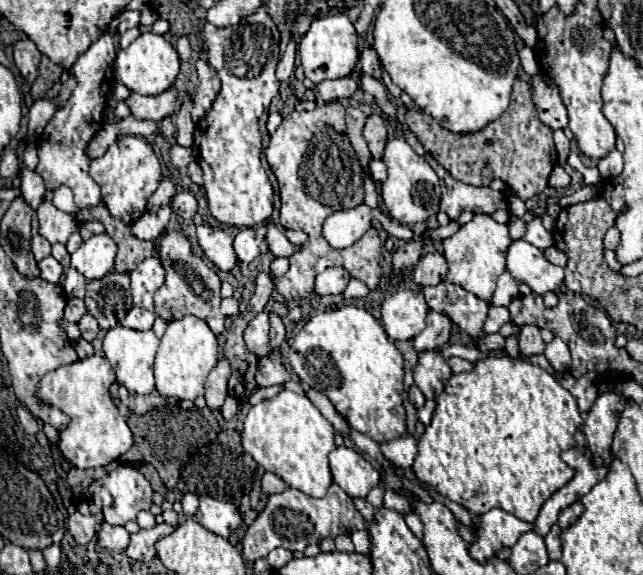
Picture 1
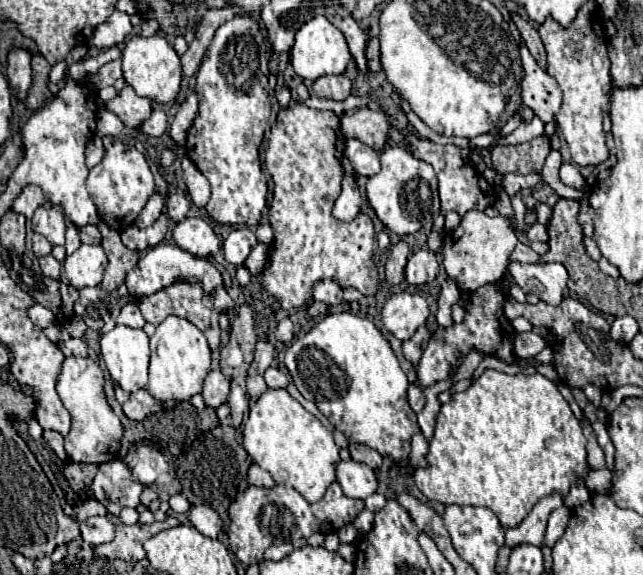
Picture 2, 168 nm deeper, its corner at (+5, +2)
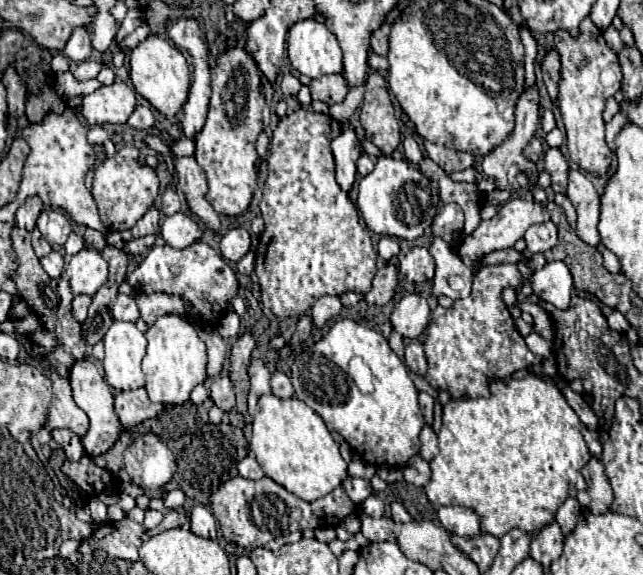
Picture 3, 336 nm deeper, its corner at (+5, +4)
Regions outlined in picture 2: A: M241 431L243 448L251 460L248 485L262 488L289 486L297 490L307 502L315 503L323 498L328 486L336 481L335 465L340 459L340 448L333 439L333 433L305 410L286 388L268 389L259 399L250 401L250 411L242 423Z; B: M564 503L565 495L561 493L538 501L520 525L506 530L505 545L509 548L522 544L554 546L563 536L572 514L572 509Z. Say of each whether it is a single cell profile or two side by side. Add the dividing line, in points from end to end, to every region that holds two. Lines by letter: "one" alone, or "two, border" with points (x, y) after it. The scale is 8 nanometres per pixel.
A: two, border (251, 462), (264, 469), (276, 484)
B: two, border (563, 505), (559, 505), (548, 516), (543, 535), (544, 544)

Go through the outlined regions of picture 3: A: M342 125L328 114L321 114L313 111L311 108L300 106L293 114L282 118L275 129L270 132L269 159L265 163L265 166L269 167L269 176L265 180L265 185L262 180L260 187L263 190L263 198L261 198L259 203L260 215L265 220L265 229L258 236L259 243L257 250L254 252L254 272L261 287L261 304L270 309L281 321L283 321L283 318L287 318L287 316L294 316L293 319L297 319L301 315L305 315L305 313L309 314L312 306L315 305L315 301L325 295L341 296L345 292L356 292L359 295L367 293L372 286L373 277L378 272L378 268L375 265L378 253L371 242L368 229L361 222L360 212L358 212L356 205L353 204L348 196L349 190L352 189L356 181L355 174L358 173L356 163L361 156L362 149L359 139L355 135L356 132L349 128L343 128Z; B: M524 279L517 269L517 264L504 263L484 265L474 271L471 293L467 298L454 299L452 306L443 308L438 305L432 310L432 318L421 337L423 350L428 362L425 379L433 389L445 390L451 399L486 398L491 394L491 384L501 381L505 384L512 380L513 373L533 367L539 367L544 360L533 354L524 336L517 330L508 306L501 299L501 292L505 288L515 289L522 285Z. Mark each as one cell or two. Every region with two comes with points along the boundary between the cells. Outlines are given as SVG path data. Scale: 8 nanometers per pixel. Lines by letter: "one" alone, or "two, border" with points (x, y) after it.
A: two, border (342, 127), (341, 131), (329, 143), (329, 146), (334, 161), (335, 181), (347, 192)
B: one

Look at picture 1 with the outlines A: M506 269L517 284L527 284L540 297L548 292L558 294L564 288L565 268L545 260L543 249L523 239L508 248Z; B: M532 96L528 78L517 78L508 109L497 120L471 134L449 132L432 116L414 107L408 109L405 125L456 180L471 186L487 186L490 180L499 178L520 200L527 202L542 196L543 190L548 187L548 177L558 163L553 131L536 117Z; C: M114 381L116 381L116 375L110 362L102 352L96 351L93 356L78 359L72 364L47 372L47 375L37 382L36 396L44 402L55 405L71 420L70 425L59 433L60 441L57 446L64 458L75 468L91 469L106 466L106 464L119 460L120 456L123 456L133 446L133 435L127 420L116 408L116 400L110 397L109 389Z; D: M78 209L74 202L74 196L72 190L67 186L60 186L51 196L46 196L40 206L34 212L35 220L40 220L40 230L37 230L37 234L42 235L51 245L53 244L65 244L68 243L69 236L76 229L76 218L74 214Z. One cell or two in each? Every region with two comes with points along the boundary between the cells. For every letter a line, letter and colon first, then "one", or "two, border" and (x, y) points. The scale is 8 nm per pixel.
A: one
B: one
C: one
D: two, border (50, 196), (50, 200), (60, 210), (66, 210), (71, 213)

